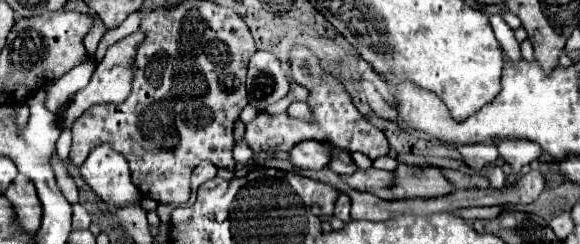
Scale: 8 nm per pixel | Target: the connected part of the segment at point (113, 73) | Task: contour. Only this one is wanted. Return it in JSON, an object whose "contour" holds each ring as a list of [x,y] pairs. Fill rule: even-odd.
{"contour":[[[136,32],[136,34],[130,34],[130,36],[126,36],[124,40],[120,40],[120,42],[116,42],[114,46],[108,48],[104,60],[98,62],[98,66],[96,66],[96,70],[94,70],[94,74],[92,74],[92,78],[90,78],[90,84],[88,84],[84,90],[76,92],[74,100],[72,100],[72,102],[66,106],[66,110],[60,114],[64,126],[70,126],[84,110],[88,110],[88,108],[94,106],[94,104],[108,104],[108,102],[120,104],[120,102],[126,100],[126,96],[128,96],[130,90],[132,90],[132,78],[134,78],[134,74],[132,74],[132,62],[134,62],[134,58],[136,58],[136,50],[138,50],[138,46],[140,46],[142,42],[144,42],[144,32]]]}

